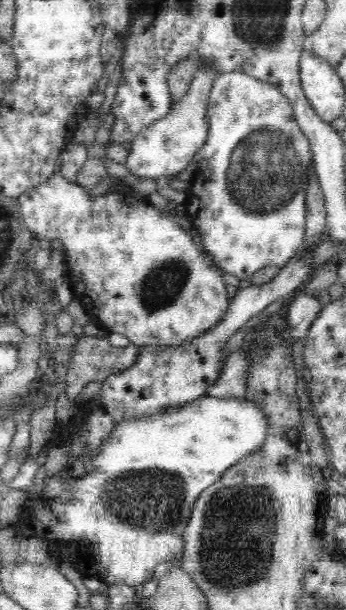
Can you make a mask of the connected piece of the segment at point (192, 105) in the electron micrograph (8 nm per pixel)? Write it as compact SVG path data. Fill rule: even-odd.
M202 64L191 80L186 95L174 103L165 116L153 121L139 132L132 141L125 160L130 174L161 182L165 177L176 176L189 166L193 156L201 150L207 140L209 128L207 102L216 76L208 64Z

